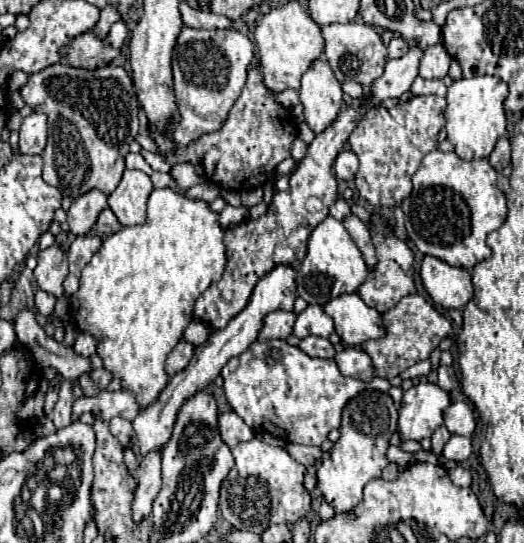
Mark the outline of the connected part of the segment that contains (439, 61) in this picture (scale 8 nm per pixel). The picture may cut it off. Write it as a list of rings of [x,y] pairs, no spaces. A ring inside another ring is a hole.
[[[442,45],[428,47],[420,59],[420,77],[424,79],[444,79],[450,67],[450,55]]]

